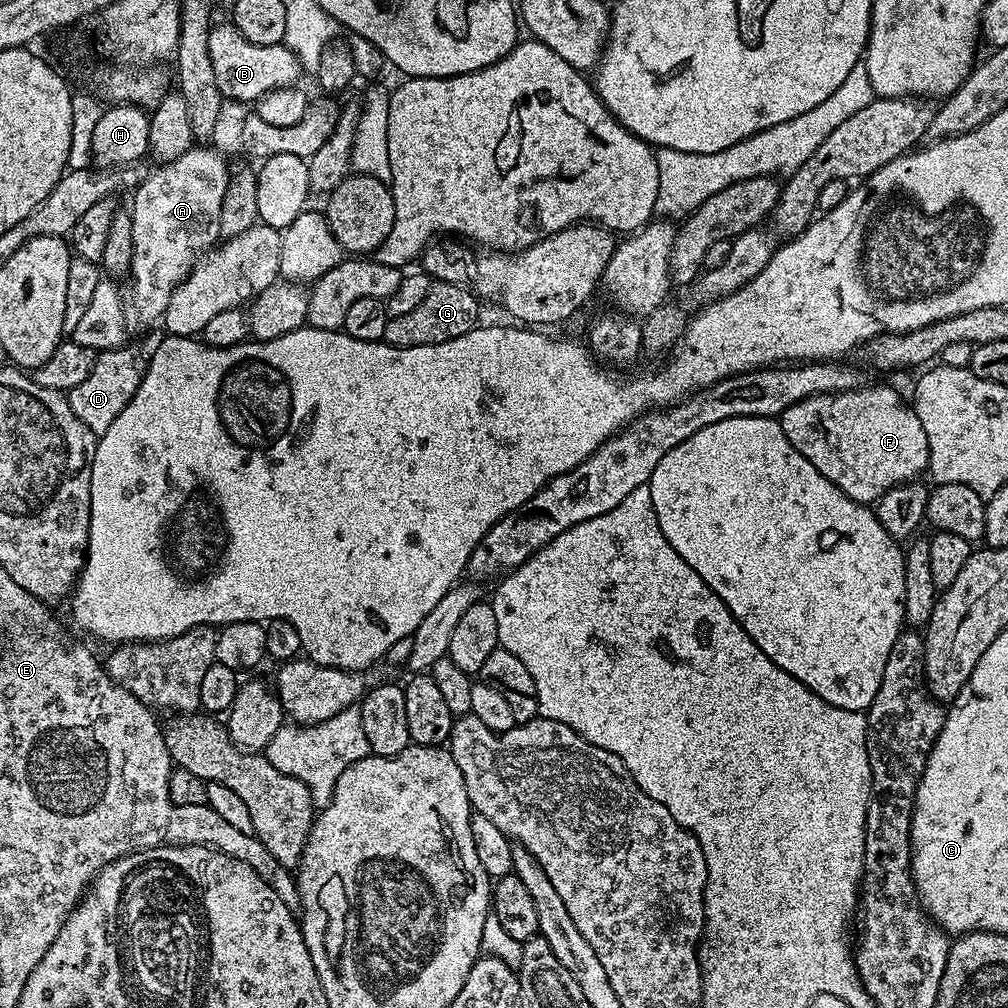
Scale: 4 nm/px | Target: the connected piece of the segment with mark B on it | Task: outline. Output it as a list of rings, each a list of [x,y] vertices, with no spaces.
[[[231,22],[213,23],[210,34],[210,62],[214,62],[214,79],[218,81],[218,90],[225,101],[261,100],[279,88],[290,88],[301,83],[300,68],[302,61],[283,43],[274,46],[258,46],[237,30]]]

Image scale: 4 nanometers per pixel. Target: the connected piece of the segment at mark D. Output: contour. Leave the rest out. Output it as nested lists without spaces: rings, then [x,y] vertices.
[[[121,346],[101,351],[92,364],[90,374],[86,374],[86,379],[78,382],[78,386],[74,386],[66,394],[70,410],[74,410],[79,420],[94,433],[110,430],[110,422],[114,422],[114,418],[122,414],[122,410],[138,390],[144,376],[146,356],[132,347]]]

